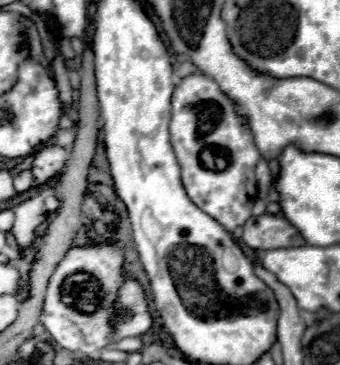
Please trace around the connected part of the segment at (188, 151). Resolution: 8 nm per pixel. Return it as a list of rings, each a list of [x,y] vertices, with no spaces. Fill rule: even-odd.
[[[204,73],[184,77],[174,89],[170,143],[182,167],[182,183],[190,201],[230,233],[244,225],[256,201],[254,169],[260,151],[254,143],[248,119],[236,111],[236,103],[218,83]]]

